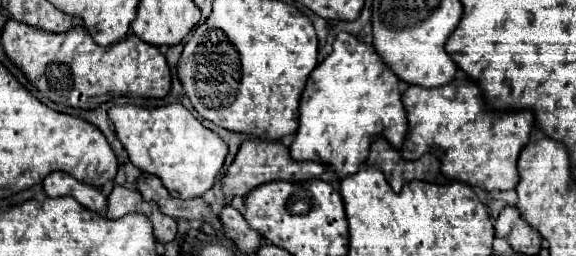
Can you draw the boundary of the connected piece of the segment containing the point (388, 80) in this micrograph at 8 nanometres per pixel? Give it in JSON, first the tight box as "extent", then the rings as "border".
{"extent":[289,32,407,178],"border":[[[339,32],[333,42],[333,52],[311,72],[305,92],[301,96],[301,118],[297,138],[289,146],[291,156],[299,160],[327,162],[329,170],[337,172],[337,178],[345,178],[351,172],[357,172],[359,164],[369,156],[369,146],[375,138],[383,136],[393,148],[401,148],[407,134],[407,112],[401,102],[399,78],[393,70],[381,60],[377,50],[371,44],[361,42],[349,32]]]}

